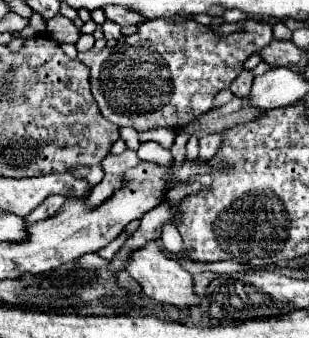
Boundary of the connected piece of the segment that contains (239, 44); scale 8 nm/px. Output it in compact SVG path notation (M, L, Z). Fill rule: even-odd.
M153 19L153 21L145 21L139 25L139 31L135 35L129 35L129 37L121 37L115 45L115 49L91 49L91 51L85 51L85 53L79 53L77 59L81 63L85 63L89 69L91 69L91 91L93 91L93 97L103 113L105 119L109 119L111 123L115 123L117 127L133 127L137 131L149 131L153 127L183 127L187 123L191 123L191 119L199 119L199 115L207 113L209 109L213 109L213 99L215 95L221 91L221 89L227 89L231 85L231 81L241 73L243 69L243 63L247 61L249 55L253 55L255 51L261 51L263 47L267 47L271 41L273 41L273 27L269 23L261 23L261 21L255 21L255 19L245 19L241 21L241 27L243 31L237 31L237 33L231 33L223 39L217 39L215 33L211 29L207 29L205 25L201 23L195 23L191 19L177 19L177 21L169 21L169 19Z

